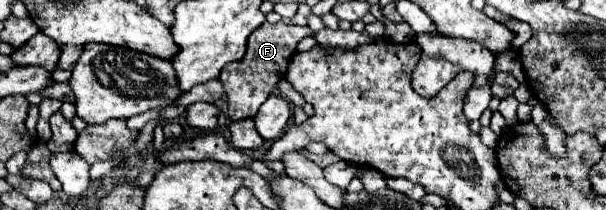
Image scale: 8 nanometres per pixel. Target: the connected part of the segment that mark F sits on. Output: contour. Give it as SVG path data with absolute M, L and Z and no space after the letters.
M265 21L261 27L257 27L257 31L253 31L253 35L249 35L247 53L237 63L237 69L223 69L219 75L219 81L223 83L223 91L227 97L227 115L231 121L239 121L239 119L257 115L257 109L271 95L273 87L285 77L289 59L295 53L297 43L311 33L309 27L287 25L283 21L279 23Z

